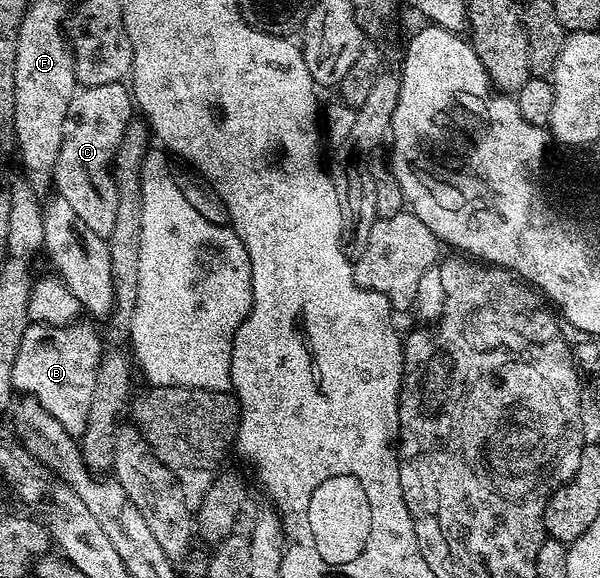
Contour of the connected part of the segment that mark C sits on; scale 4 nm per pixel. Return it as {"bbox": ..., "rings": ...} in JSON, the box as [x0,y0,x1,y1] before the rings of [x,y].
{"bbox":[54,82,134,240],"rings":[[[124,82],[83,87],[72,98],[66,112],[60,155],[56,161],[54,190],[78,212],[87,227],[96,230],[98,236],[107,240],[114,229],[118,209],[113,158],[123,133],[133,118],[134,99]]]}

